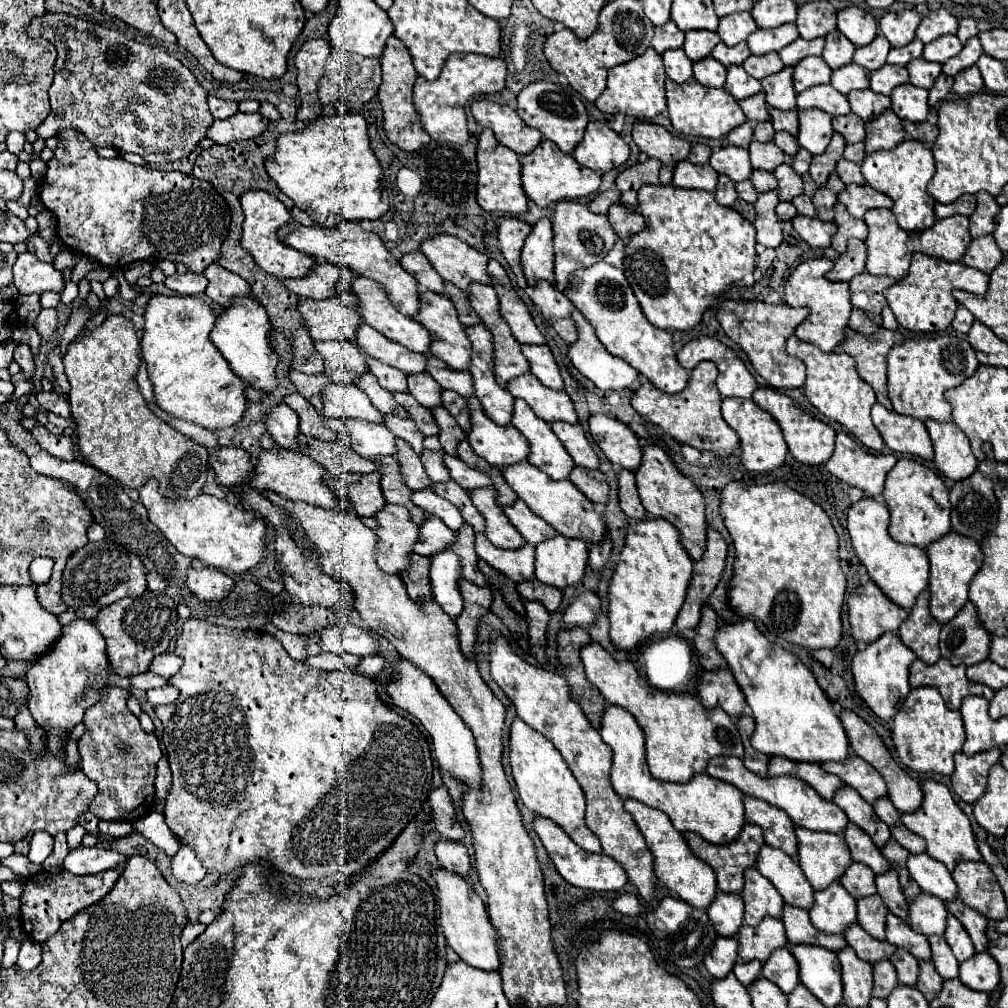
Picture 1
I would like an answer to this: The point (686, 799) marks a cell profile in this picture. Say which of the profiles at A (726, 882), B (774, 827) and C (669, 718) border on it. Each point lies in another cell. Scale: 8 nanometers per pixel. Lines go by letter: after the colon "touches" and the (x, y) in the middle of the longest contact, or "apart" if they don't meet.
A: touches (712, 842)
B: touches (743, 809)
C: touches (644, 748)

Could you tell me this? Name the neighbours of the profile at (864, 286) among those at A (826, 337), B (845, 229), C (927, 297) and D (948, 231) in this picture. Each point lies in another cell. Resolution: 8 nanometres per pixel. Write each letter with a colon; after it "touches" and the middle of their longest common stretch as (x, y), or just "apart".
A: touches (849, 295)
B: apart
C: touches (884, 291)
D: touches (881, 275)

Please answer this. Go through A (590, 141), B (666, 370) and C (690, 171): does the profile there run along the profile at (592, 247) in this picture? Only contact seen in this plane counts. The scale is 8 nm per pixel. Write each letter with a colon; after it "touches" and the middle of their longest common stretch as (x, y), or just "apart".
A: apart
B: touches (579, 268)
C: apart

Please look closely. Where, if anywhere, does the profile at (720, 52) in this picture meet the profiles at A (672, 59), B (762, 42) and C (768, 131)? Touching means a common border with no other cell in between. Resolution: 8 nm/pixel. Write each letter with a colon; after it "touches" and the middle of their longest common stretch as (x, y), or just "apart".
A: apart
B: touches (748, 48)
C: apart

